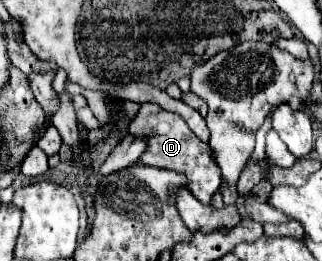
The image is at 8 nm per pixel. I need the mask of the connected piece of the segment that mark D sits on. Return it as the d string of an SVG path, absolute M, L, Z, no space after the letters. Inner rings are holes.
M143 104L139 114L131 120L131 124L127 128L127 134L147 140L147 148L145 148L145 152L139 158L141 164L183 172L189 178L191 192L201 202L209 204L209 198L217 192L217 188L221 184L219 166L215 164L215 160L213 160L213 156L209 152L209 146L205 142L201 142L191 132L191 128L185 124L185 120L179 114L167 112L161 106L157 106L157 104Z

